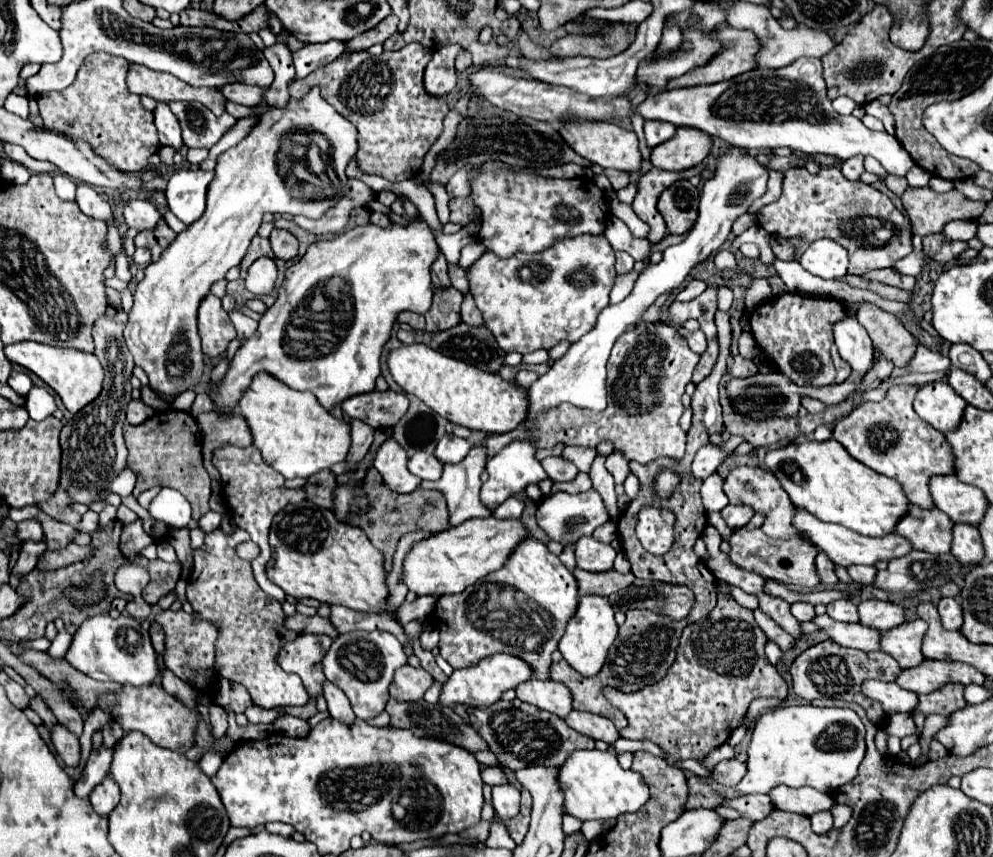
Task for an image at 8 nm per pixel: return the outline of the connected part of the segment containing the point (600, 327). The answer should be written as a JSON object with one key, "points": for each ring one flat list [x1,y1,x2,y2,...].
{"points":[[733,147,727,155,719,157,715,175,709,181,705,181,703,185,697,223,689,231,685,241,681,241,679,245,667,247,659,263,647,265,641,271,627,299,623,299,617,305,607,305,599,313,597,325,587,335,583,335,579,341,571,343,569,351,559,361,555,361,555,365,527,389,529,399,531,399,531,413,527,415,527,421,547,411,549,407,557,407,559,403,565,403,565,401,571,401,571,403,579,401,579,407,585,407,591,411,603,411,607,407,607,389,605,389,607,369,605,365,607,365,609,351,613,343,617,341,617,337,625,333,627,329,635,327,641,315,657,301,659,295,679,289,683,281,687,279,687,275,691,273,691,269,707,261,723,245,723,241,731,233,731,225,735,223,735,219,747,213,749,205,765,193,767,177,769,177,767,171,761,167,761,163,755,157,747,157,743,153,745,153,743,149]]}

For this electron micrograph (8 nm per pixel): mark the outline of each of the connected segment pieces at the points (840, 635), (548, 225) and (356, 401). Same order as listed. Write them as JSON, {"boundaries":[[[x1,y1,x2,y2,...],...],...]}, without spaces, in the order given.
{"boundaries":[[[817,615,813,621,841,647,859,649,865,653,881,651,881,633,877,629,865,627,861,623,839,623,829,615]],[[485,163,473,177,471,197,483,211,479,239,499,257,509,257,517,251,537,253,555,239,585,233,601,235,607,227,609,207,605,193,589,179,545,179,529,171,511,173,503,163]],[[371,391,371,393,359,393,355,397,349,397,341,403,341,409,345,417,359,419,373,429,379,427,393,427,399,423,399,419,409,409,409,399,405,393,395,391]]]}

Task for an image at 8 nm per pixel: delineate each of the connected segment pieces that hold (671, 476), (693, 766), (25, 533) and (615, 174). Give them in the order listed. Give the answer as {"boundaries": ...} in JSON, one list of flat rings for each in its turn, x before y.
{"boundaries":[[[665,469,665,471,661,471,659,477,657,477,655,491,659,493,659,497,669,497,669,495,675,491,677,483,679,483,679,475,677,475,675,471]],[[693,759,678,761,674,765,682,770,690,770,695,776,711,778,712,772,705,770,698,761]],[[29,519,29,521,21,521,17,525,17,537,21,541,31,541,31,539,41,539,43,537,43,527,37,519]],[[605,169,603,173,607,175,607,179,611,181,611,187,613,187,615,191,619,191,619,189,627,187,627,185,629,185,629,181,631,181,631,177,629,177,627,173,621,173,621,171,611,171,611,169]]]}

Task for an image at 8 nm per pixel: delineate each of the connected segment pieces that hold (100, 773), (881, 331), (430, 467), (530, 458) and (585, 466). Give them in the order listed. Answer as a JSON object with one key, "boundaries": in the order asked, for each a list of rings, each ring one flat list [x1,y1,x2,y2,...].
{"boundaries":[[[103,745,99,749,91,749,83,775,75,783,75,795,89,799,89,793,93,791,93,787,97,787,103,781,103,777,107,777,111,761,113,761,113,749,107,749]],[[861,303,857,321,865,327,875,349,895,367,907,367,917,351,917,339,897,321,895,315,871,303]],[[419,453,409,459,409,471,421,479,427,481,437,481,443,473,443,463,429,453]],[[513,441,505,449,501,449,493,459,489,459,489,479,481,487,481,503,495,511,497,505,501,505,505,499,525,491,529,483,539,483,541,479,547,479,547,473,543,471,541,463,535,459,535,447,531,447,531,441]],[[565,447,561,451,561,457,563,459,575,463,577,469,579,471,585,471,585,473,589,473,595,455,597,455,597,451,595,449,589,449,589,447]]]}

